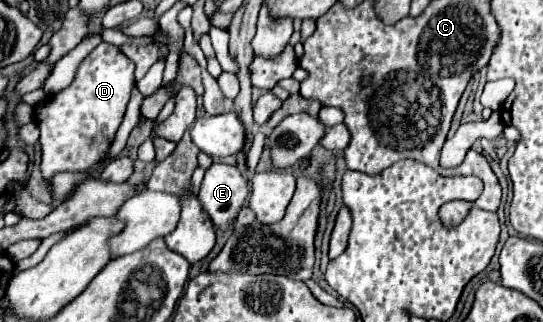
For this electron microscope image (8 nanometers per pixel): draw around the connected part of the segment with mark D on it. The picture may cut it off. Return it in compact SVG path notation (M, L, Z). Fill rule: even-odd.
M102 42L98 48L94 48L84 62L80 64L74 84L66 90L62 90L60 94L52 96L50 100L44 102L44 106L40 106L34 114L36 124L40 126L40 144L42 144L42 176L44 182L50 184L50 194L52 190L52 178L58 172L84 172L84 174L92 174L100 164L104 164L108 160L108 150L110 144L114 140L114 134L124 118L128 100L132 96L132 88L134 88L134 64L132 60L128 60L116 46Z

